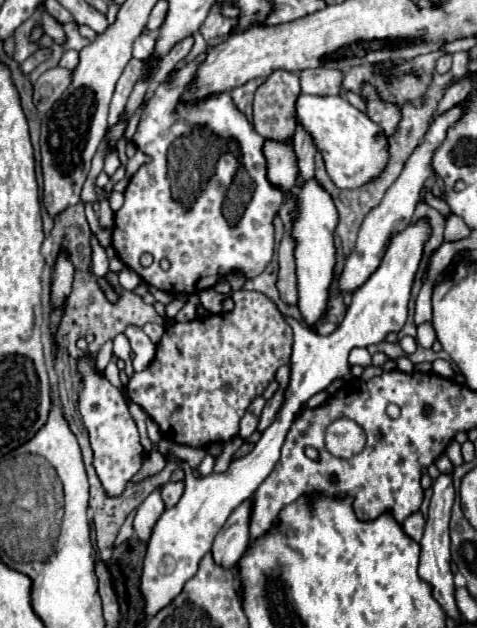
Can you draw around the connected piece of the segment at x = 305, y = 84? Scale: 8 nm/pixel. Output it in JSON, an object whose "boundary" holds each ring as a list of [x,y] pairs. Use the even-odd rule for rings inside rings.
{"boundary":[[[313,68],[301,70],[301,92],[303,94],[319,94],[319,96],[333,96],[339,94],[343,74],[341,70],[327,70],[327,68]]]}

